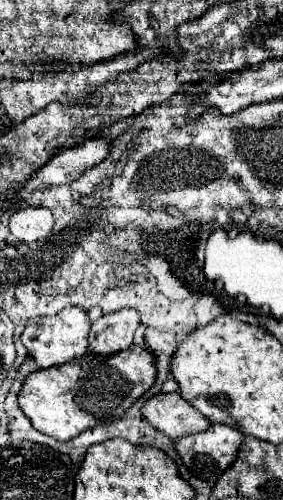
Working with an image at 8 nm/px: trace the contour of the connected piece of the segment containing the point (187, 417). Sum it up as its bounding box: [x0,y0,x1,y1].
[142,392,210,440]

